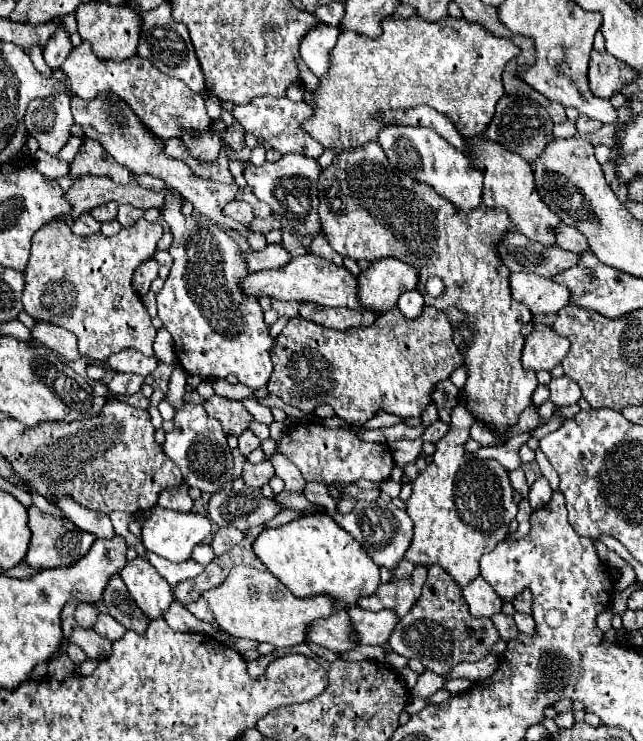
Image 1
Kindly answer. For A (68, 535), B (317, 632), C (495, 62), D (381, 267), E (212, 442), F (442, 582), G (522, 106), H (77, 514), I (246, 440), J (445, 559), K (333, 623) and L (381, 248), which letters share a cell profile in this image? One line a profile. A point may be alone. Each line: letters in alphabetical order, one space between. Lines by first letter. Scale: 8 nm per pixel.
A
B K
C
D
E
F
G
H
I
J
L

